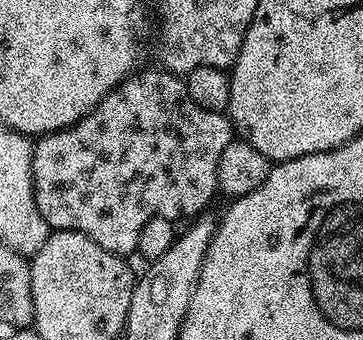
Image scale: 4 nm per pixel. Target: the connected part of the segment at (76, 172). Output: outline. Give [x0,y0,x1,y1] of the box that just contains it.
[33,69,233,257]

